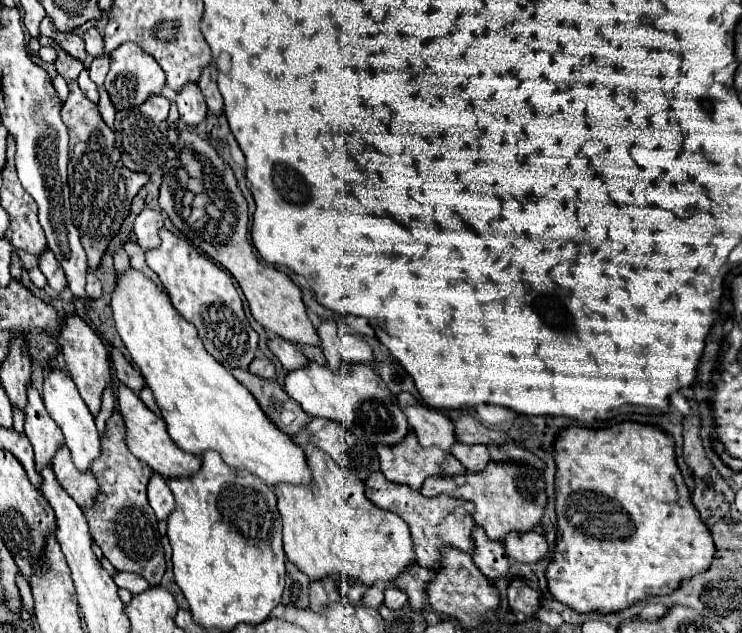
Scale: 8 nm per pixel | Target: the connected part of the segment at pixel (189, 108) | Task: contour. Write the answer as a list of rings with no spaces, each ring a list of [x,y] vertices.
[[[186,84],[182,90],[178,90],[176,106],[180,112],[180,120],[190,126],[198,126],[206,118],[206,104],[200,88],[196,84]]]

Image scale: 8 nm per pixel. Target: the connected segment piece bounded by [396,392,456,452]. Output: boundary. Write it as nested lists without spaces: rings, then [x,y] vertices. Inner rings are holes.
[[[400,392],[396,400],[400,410],[406,414],[410,428],[416,432],[420,446],[440,446],[450,452],[452,444],[456,442],[456,436],[454,424],[448,416],[414,400],[410,392]]]

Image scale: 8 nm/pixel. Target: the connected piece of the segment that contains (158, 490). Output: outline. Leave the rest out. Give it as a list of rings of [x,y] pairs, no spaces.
[[[152,472],[148,482],[148,502],[154,508],[158,520],[166,520],[174,508],[174,496],[166,486],[166,480],[156,472]]]

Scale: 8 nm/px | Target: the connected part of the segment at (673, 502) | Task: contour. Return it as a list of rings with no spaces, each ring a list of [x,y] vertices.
[[[622,422],[610,428],[602,430],[590,430],[590,428],[580,428],[580,426],[569,425],[558,434],[556,444],[554,444],[554,462],[556,462],[556,516],[558,516],[558,530],[556,530],[556,550],[552,556],[552,564],[546,568],[546,580],[548,580],[548,590],[550,594],[570,606],[574,612],[600,612],[600,614],[610,614],[628,608],[630,604],[644,600],[648,596],[660,596],[674,592],[680,584],[680,580],[688,576],[696,576],[704,570],[708,570],[708,564],[712,562],[712,556],[716,554],[716,548],[712,544],[712,536],[708,528],[702,524],[700,514],[696,512],[688,490],[678,492],[678,484],[674,476],[680,472],[676,466],[674,458],[674,440],[658,430],[656,426],[648,424],[636,424],[636,422]]]

